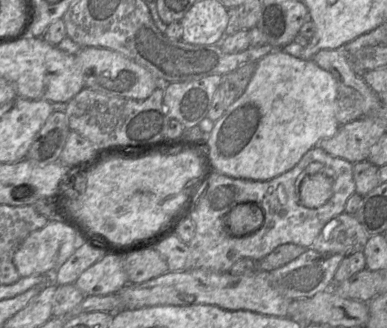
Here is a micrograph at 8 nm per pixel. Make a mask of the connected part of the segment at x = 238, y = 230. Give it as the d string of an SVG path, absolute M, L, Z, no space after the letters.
M253 202L236 205L226 216L227 229L235 237L246 236L257 231L263 222L263 210Z

